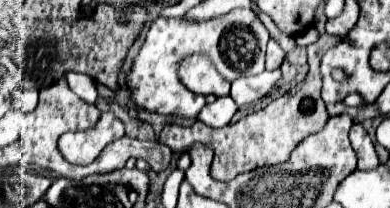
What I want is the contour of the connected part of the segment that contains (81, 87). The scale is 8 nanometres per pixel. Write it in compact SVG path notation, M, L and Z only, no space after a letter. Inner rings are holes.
M67 73L67 81L71 91L83 99L85 103L95 103L97 101L97 83L83 73Z

